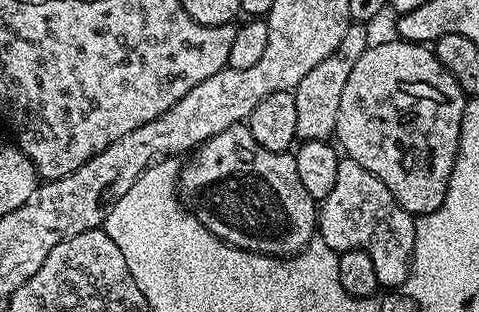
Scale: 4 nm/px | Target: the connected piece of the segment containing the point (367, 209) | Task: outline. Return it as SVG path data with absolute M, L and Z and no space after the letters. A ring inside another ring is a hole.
M339 158L339 173L327 197L320 200L317 213L317 231L327 245L338 253L363 249L375 265L375 277L385 289L397 289L409 275L409 266L415 249L415 219L391 197L387 185L367 173L359 161Z

